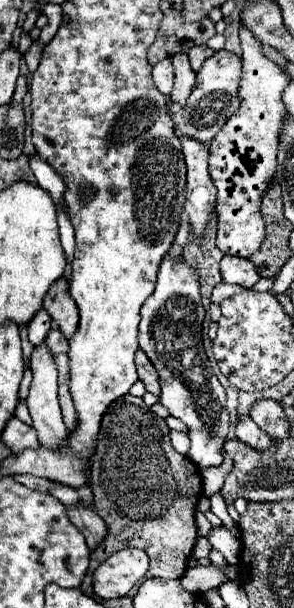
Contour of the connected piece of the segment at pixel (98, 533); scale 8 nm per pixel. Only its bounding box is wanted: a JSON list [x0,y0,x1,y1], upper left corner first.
[67,503,107,551]

